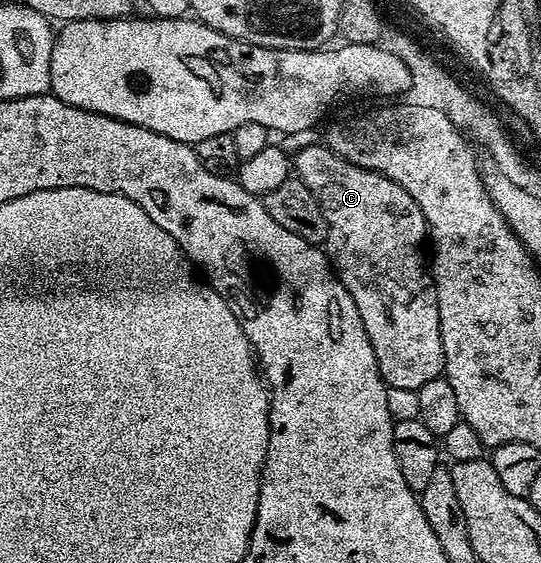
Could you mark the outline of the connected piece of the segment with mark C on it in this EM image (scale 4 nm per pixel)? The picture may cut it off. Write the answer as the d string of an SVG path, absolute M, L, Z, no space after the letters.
M323 142L312 143L294 155L294 175L304 182L310 193L314 193L320 212L328 222L323 250L332 270L336 272L336 278L350 293L358 309L358 317L362 317L366 337L370 337L370 345L385 384L389 388L417 392L422 385L426 385L426 381L441 378L444 374L444 354L436 287L432 284L432 272L425 252L424 255L420 252L420 246L426 243L428 226L414 197L410 197L402 185L390 181L379 171L359 167L335 155Z

